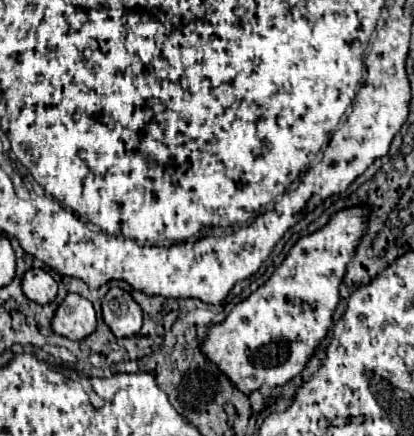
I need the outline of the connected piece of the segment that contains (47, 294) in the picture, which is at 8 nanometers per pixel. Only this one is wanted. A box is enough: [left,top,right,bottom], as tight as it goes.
[22,268,58,304]

